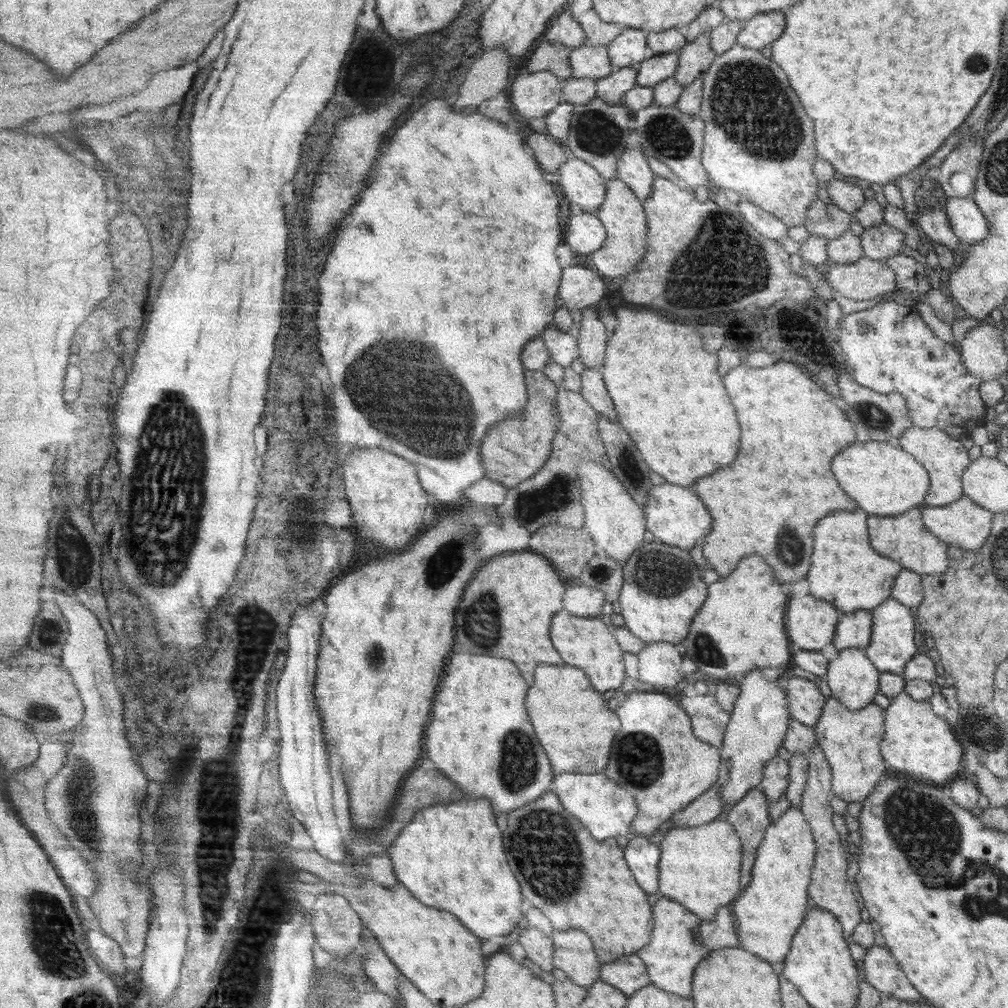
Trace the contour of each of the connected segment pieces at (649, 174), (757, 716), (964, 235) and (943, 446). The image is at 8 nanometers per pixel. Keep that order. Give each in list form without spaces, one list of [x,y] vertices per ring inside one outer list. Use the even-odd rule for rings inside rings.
[[[642,148],[638,150],[628,149],[621,155],[619,172],[619,178],[625,180],[626,184],[634,189],[643,203],[650,200],[658,174],[654,172],[649,157]]]
[[[761,669],[748,670],[739,682],[740,695],[734,704],[732,718],[725,732],[720,755],[721,766],[717,782],[698,796],[673,818],[674,827],[698,827],[723,817],[748,792],[761,783],[766,763],[777,755],[783,743],[789,720],[788,698],[778,681],[768,681]]]
[[[948,197],[946,217],[960,241],[974,244],[988,236],[989,224],[972,198]]]
[[[914,426],[907,428],[899,440],[900,447],[914,456],[929,474],[930,486],[925,496],[925,506],[942,507],[962,498],[962,475],[971,461],[968,457],[968,450],[959,440],[953,439],[940,429]]]

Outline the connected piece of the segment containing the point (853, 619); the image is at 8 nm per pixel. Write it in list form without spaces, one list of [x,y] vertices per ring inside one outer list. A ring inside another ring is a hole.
[[[855,610],[840,615],[836,625],[834,646],[843,648],[859,648],[865,650],[872,637],[872,614],[867,610]]]

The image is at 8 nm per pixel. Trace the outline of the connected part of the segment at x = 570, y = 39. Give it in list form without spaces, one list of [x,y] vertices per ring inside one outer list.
[[[568,9],[551,24],[545,38],[554,44],[565,44],[571,48],[580,48],[590,42],[582,23]]]

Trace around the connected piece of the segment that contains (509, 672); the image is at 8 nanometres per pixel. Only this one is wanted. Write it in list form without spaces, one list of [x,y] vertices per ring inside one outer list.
[[[454,654],[442,692],[434,706],[434,720],[427,729],[427,756],[436,768],[444,771],[468,796],[494,800],[494,810],[514,812],[542,798],[554,784],[554,768],[548,752],[540,744],[536,728],[526,708],[528,682],[521,668],[513,661],[480,654]]]

